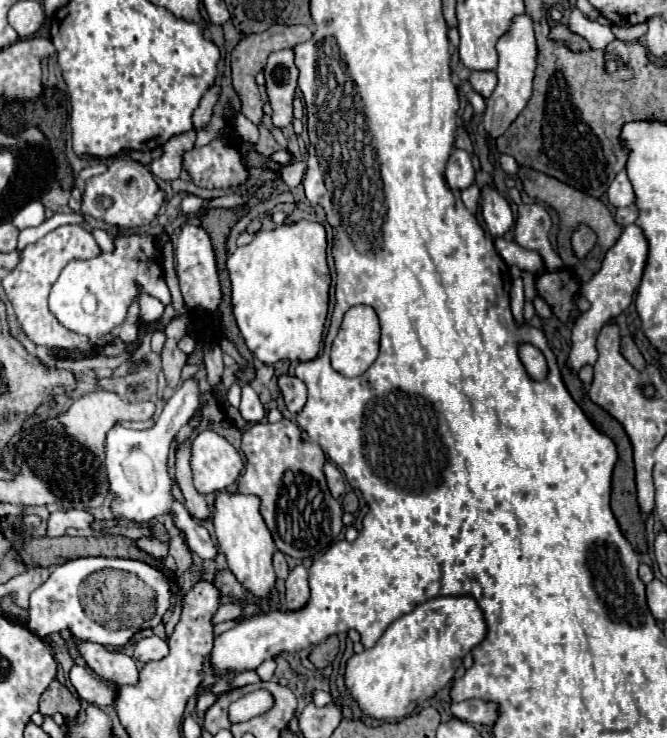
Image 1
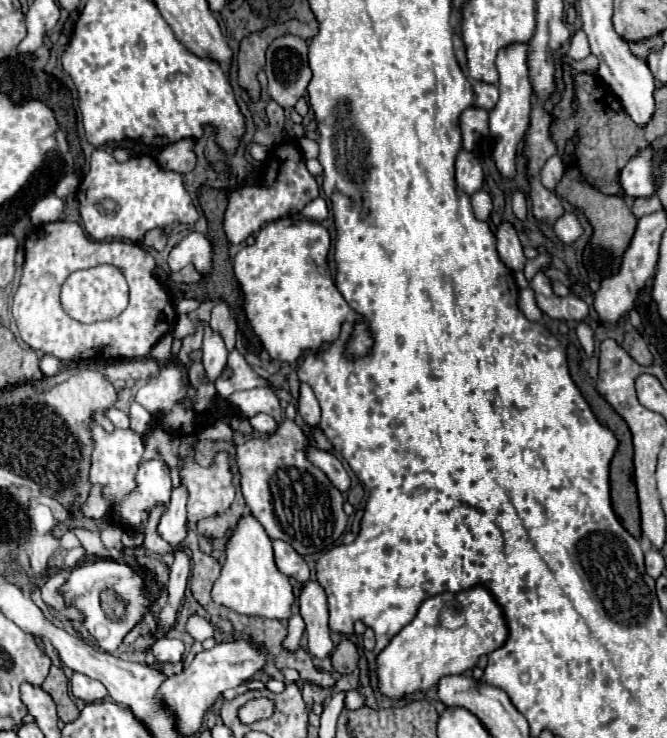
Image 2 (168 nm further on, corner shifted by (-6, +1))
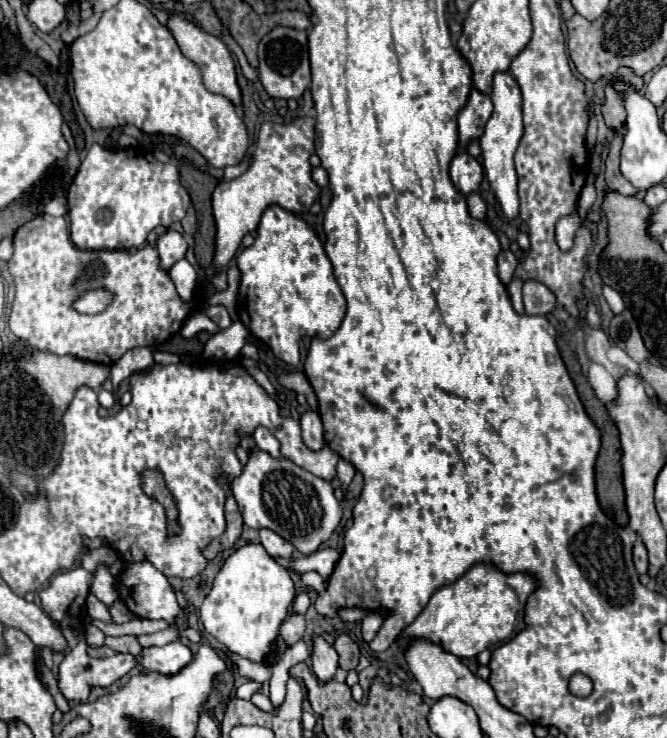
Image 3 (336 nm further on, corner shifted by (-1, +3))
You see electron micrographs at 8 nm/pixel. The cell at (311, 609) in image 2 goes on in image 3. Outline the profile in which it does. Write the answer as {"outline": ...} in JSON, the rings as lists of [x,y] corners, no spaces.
{"outline":[[[313,634],[313,672],[319,680],[327,682],[333,678],[335,670],[337,670],[337,652],[331,644],[327,644],[327,640],[323,638],[323,634]]]}

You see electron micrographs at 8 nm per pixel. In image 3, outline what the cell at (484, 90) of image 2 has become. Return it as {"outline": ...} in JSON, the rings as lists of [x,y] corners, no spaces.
{"outline":[[[477,88],[471,90],[469,100],[463,108],[463,112],[459,112],[459,144],[461,148],[467,146],[469,140],[479,138],[483,134],[485,122],[491,118],[493,114],[493,102],[487,94],[479,92]]]}

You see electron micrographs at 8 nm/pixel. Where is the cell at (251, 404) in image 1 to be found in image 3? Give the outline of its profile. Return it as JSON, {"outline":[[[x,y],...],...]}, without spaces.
{"outline":[[[259,426],[259,428],[253,432],[253,438],[255,438],[257,448],[273,454],[275,458],[281,456],[281,454],[279,454],[279,442],[277,442],[277,438],[275,438],[265,426]]]}

